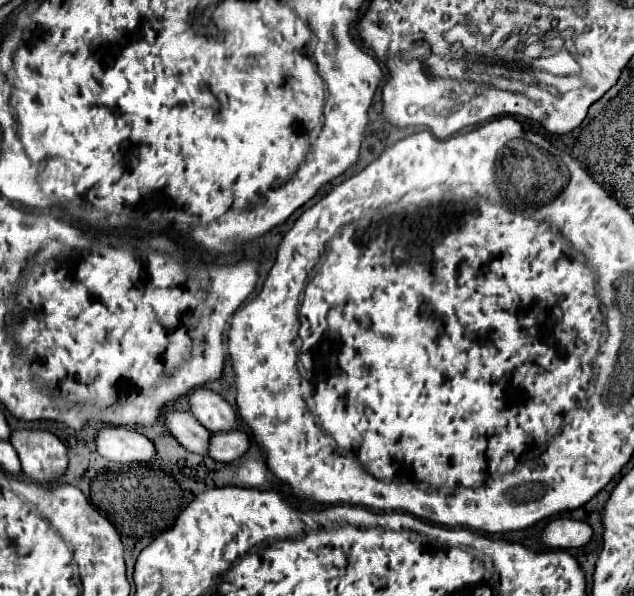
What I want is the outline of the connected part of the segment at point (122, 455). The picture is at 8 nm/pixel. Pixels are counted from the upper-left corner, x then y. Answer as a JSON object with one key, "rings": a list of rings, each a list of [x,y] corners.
{"rings":[[[103,427],[97,435],[97,451],[121,465],[151,463],[157,457],[155,445],[141,433],[127,427]]]}

